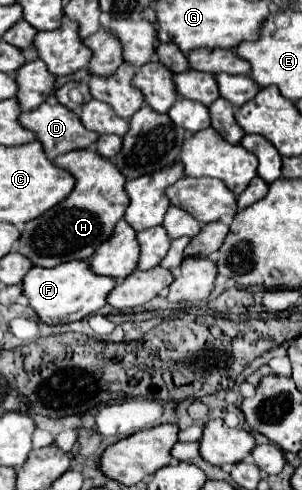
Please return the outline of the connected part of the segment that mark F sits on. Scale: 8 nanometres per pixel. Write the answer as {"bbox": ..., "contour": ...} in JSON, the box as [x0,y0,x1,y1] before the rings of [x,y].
{"bbox":[22,262,116,324],"contour":[[[64,262],[54,268],[32,268],[22,280],[22,294],[28,298],[28,306],[36,312],[38,320],[44,324],[64,324],[76,322],[106,304],[108,292],[114,288],[116,280],[110,276],[98,276],[90,272],[88,262]]]}

